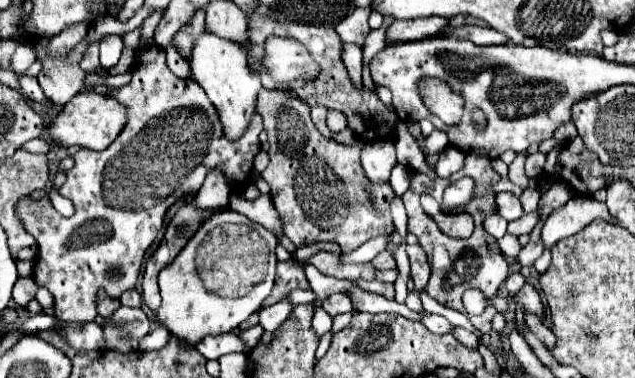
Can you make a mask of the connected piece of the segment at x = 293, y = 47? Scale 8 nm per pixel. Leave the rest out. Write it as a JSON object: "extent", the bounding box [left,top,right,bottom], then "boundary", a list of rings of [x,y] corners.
{"extent":[265,36,319,82],"boundary":[[[277,36],[266,40],[265,64],[279,82],[313,80],[319,74],[319,66],[315,66],[303,44]]]}

